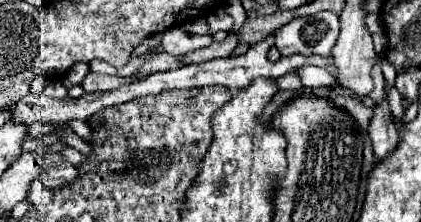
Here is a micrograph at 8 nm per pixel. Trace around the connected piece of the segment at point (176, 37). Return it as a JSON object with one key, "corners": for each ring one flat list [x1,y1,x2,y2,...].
{"corners":[[173,27,173,29,167,29,163,33,159,51,179,57,183,53,189,53,189,51,195,51,195,49,203,49,203,47,207,47,211,43,213,43,211,35,189,35,185,31]]}

